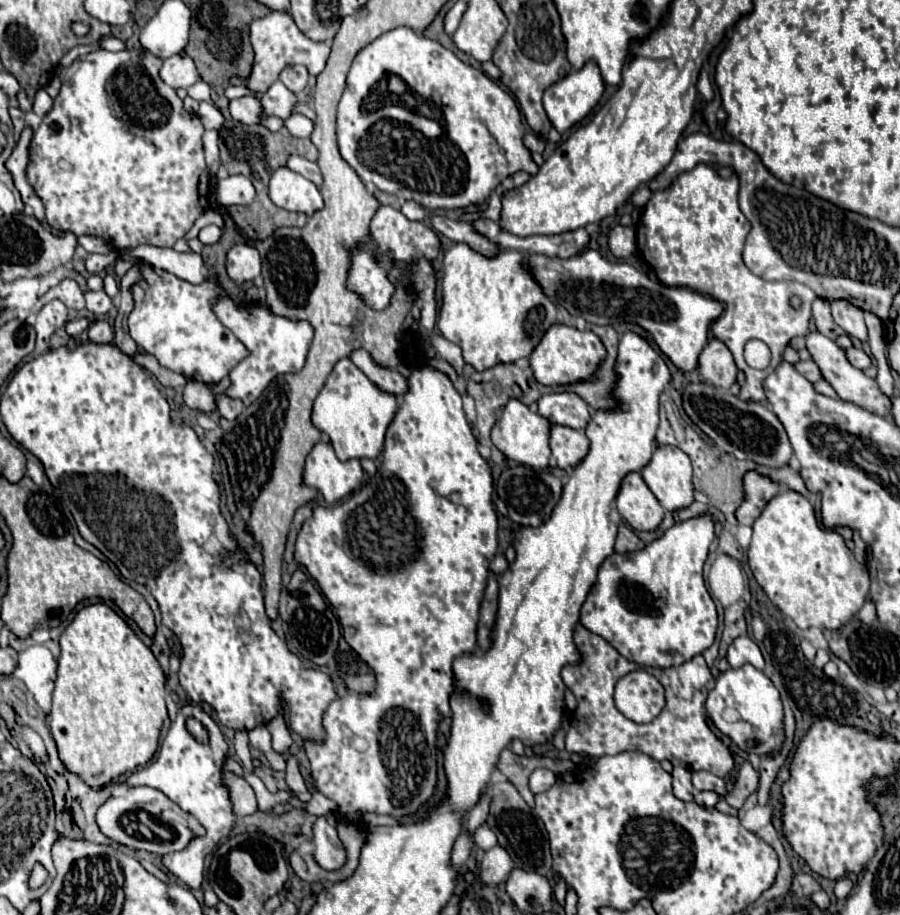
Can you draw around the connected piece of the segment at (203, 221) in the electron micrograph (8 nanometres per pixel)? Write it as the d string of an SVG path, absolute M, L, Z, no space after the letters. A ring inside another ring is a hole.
M207 209L203 214L196 220L191 230L176 243L181 241L180 247L183 247L183 252L191 251L187 245L187 241L193 238L197 238L199 231L209 224L216 224L217 226L224 226L223 218L220 214L213 212L211 209Z

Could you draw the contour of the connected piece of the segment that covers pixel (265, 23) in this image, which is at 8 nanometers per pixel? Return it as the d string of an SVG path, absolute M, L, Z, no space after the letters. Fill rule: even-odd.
M273 11L257 21L251 23L251 43L255 49L255 61L249 77L231 77L231 85L245 85L253 93L265 93L273 81L279 79L279 73L293 63L305 65L311 75L319 75L325 69L327 57L329 57L329 45L327 43L315 43L309 41L295 25L291 13Z

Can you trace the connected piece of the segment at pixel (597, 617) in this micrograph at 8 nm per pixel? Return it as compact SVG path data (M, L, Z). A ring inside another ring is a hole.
M709 515L673 525L661 539L655 539L643 551L617 555L613 553L601 565L601 583L589 591L581 607L581 625L597 633L613 645L625 659L647 667L673 667L689 661L713 645L717 631L717 611L703 581L703 563L709 555L709 545L715 539L715 525Z

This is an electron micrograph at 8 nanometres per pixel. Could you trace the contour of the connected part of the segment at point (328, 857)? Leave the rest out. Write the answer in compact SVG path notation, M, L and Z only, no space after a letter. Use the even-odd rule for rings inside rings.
M319 817L315 821L313 827L313 843L315 843L315 851L313 857L315 861L327 869L327 871L335 871L341 869L345 865L345 847L337 835L337 829L331 827L325 817Z

